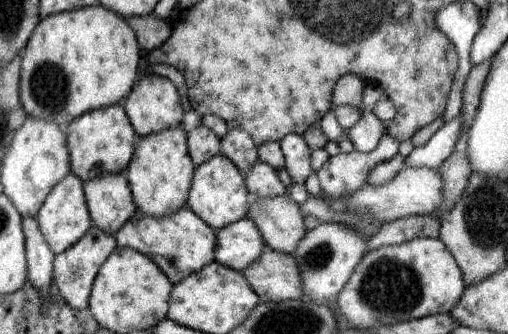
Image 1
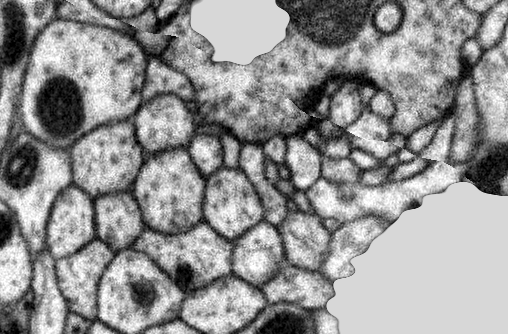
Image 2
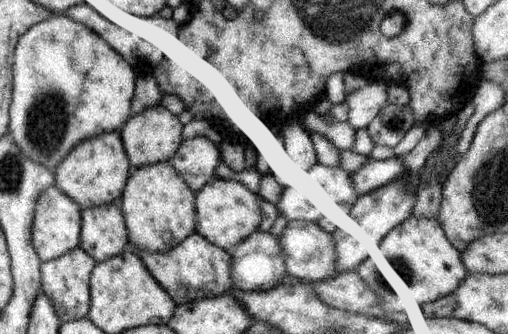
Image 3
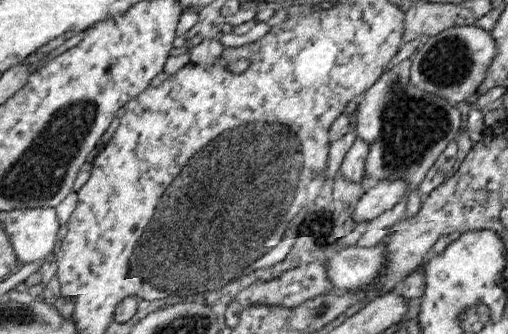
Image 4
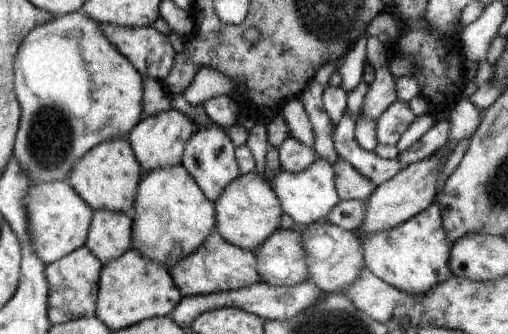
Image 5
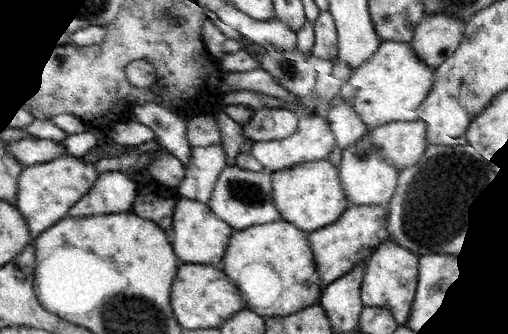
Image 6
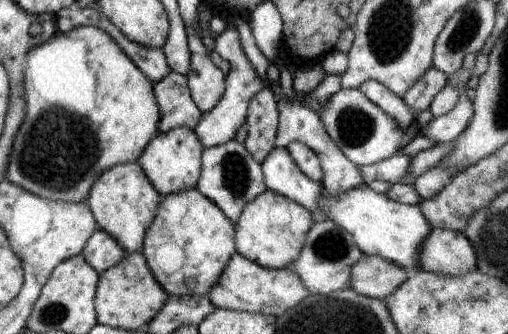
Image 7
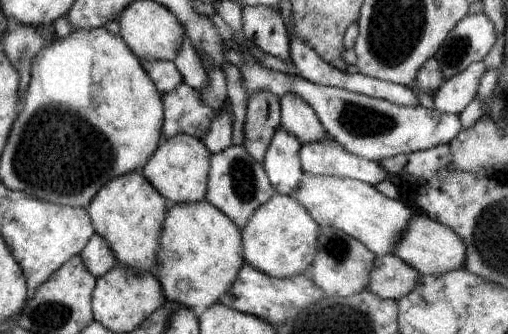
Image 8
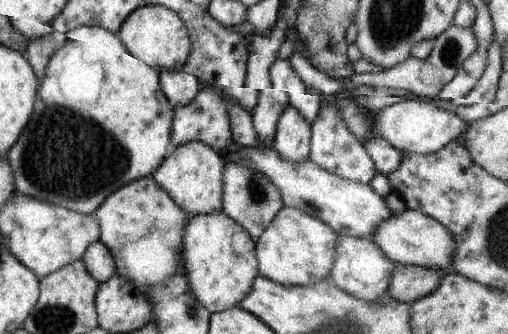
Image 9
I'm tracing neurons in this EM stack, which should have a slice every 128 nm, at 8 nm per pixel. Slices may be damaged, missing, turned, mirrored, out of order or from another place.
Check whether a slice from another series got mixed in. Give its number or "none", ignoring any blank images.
4

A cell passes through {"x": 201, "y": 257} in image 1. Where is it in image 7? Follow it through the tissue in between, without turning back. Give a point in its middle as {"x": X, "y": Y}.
{"x": 243, "y": 286}

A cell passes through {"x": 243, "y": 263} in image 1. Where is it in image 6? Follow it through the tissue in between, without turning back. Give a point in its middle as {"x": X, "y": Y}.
{"x": 366, "y": 179}

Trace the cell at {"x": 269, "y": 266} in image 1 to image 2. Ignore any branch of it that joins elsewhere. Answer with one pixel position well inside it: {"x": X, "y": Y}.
{"x": 310, "y": 289}

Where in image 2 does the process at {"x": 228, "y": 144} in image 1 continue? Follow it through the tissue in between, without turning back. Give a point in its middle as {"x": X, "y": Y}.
{"x": 252, "y": 161}

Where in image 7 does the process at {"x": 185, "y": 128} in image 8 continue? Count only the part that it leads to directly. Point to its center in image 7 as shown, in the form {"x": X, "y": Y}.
{"x": 177, "y": 110}

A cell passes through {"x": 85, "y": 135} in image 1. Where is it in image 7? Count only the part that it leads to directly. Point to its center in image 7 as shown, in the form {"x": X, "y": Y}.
{"x": 123, "y": 201}

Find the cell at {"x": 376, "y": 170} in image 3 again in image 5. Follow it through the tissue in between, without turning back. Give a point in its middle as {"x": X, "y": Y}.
{"x": 350, "y": 185}

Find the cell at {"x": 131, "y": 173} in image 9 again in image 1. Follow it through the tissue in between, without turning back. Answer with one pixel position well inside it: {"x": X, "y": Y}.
{"x": 85, "y": 59}

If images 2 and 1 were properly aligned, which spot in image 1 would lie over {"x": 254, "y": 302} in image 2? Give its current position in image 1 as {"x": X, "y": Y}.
{"x": 246, "y": 299}

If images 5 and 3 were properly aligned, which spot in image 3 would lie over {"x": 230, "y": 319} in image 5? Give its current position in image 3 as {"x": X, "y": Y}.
{"x": 223, "y": 326}

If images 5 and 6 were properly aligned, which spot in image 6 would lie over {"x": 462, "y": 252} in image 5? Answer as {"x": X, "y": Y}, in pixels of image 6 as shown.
{"x": 433, "y": 37}

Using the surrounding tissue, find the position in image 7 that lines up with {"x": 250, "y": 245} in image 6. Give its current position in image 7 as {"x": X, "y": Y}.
{"x": 185, "y": 200}

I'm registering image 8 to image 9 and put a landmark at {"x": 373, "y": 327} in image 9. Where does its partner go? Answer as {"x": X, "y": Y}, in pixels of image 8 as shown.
{"x": 366, "y": 326}

